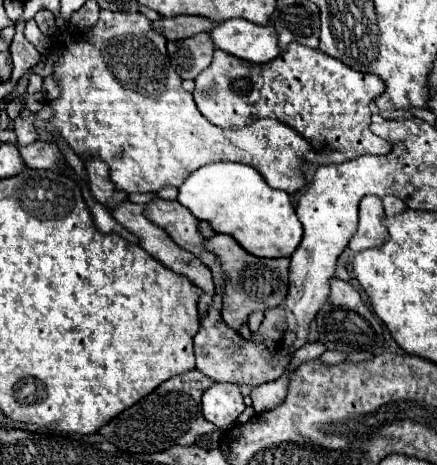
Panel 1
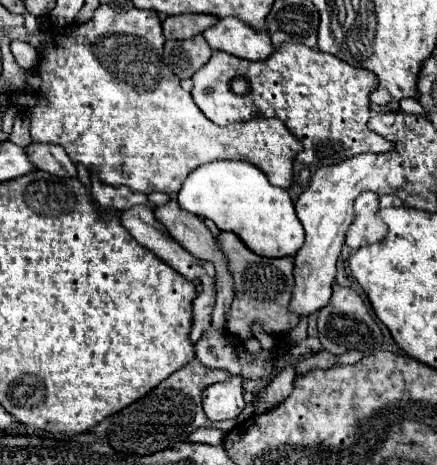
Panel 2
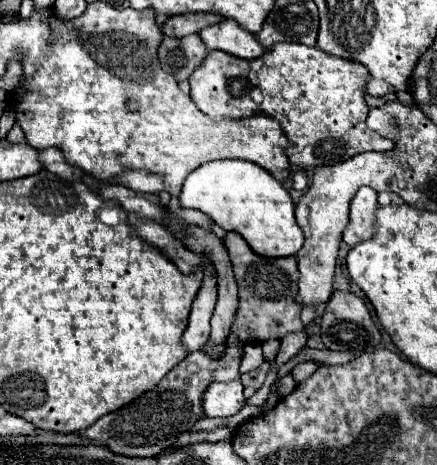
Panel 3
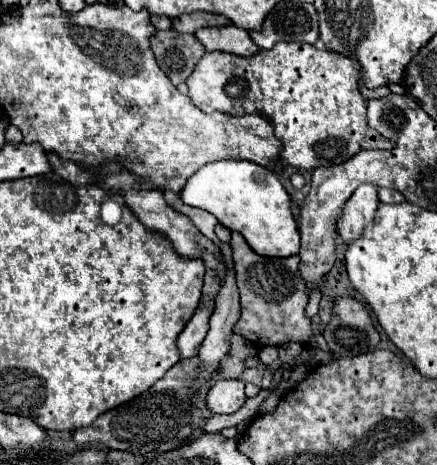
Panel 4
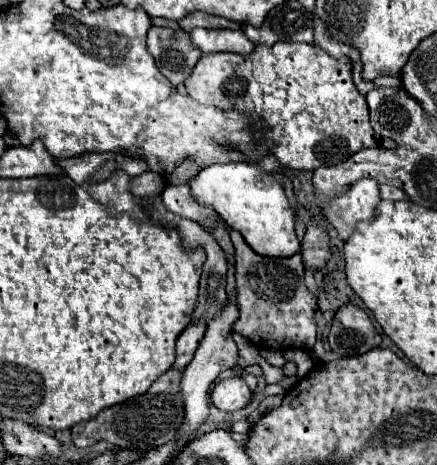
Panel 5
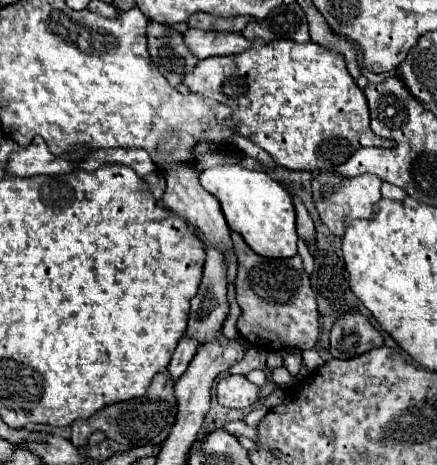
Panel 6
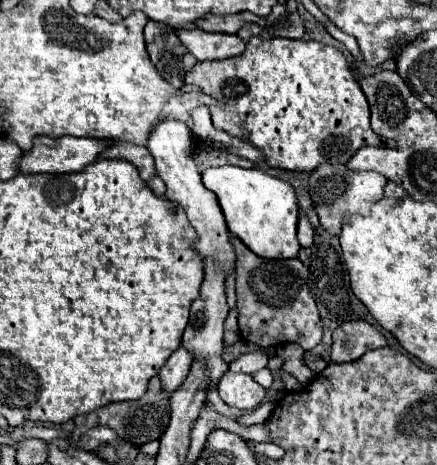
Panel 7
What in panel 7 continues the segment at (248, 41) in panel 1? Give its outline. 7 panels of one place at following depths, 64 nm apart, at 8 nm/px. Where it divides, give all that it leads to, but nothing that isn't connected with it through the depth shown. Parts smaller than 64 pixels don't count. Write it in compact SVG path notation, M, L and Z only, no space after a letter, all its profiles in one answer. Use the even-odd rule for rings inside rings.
M192 28L178 30L178 36L188 52L192 52L200 62L238 56L246 50L246 42L236 34L210 34L200 28Z

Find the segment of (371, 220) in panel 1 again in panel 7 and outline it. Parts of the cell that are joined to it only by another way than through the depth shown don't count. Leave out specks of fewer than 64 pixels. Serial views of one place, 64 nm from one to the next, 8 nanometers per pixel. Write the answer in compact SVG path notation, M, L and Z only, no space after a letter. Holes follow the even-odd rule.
M324 164L324 166L316 168L310 174L310 196L312 196L314 208L320 216L320 224L324 226L324 230L338 236L340 228L342 228L344 220L348 220L348 216L354 216L354 214L368 216L372 204L382 198L386 182L388 180L384 180L382 174L376 174L376 172L350 172L342 164Z

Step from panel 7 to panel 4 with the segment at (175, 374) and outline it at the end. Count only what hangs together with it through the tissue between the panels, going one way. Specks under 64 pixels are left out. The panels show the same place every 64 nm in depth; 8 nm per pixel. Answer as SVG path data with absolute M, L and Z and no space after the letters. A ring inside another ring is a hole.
M198 304L194 316L190 318L186 328L178 336L178 348L182 352L182 358L192 358L200 350L200 344L202 344L204 336L208 334L208 318L210 318L210 314L212 312L204 312L204 308L200 308L200 304Z

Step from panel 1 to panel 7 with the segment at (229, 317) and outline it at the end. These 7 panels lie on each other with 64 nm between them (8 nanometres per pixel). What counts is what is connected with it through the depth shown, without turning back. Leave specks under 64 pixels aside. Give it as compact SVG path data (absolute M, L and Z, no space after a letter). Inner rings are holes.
M230 236L236 252L236 296L238 296L238 326L244 340L262 348L280 344L300 344L312 350L322 338L322 322L316 302L308 290L308 268L298 260L266 260L256 256L236 236Z

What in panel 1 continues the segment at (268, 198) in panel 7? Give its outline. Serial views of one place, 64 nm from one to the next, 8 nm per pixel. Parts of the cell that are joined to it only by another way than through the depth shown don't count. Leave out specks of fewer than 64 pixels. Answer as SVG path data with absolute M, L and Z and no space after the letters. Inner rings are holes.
M214 162L198 168L178 188L178 202L188 208L196 220L208 222L216 234L234 236L248 254L258 258L292 256L302 240L302 224L290 196L270 188L264 178L246 164Z

